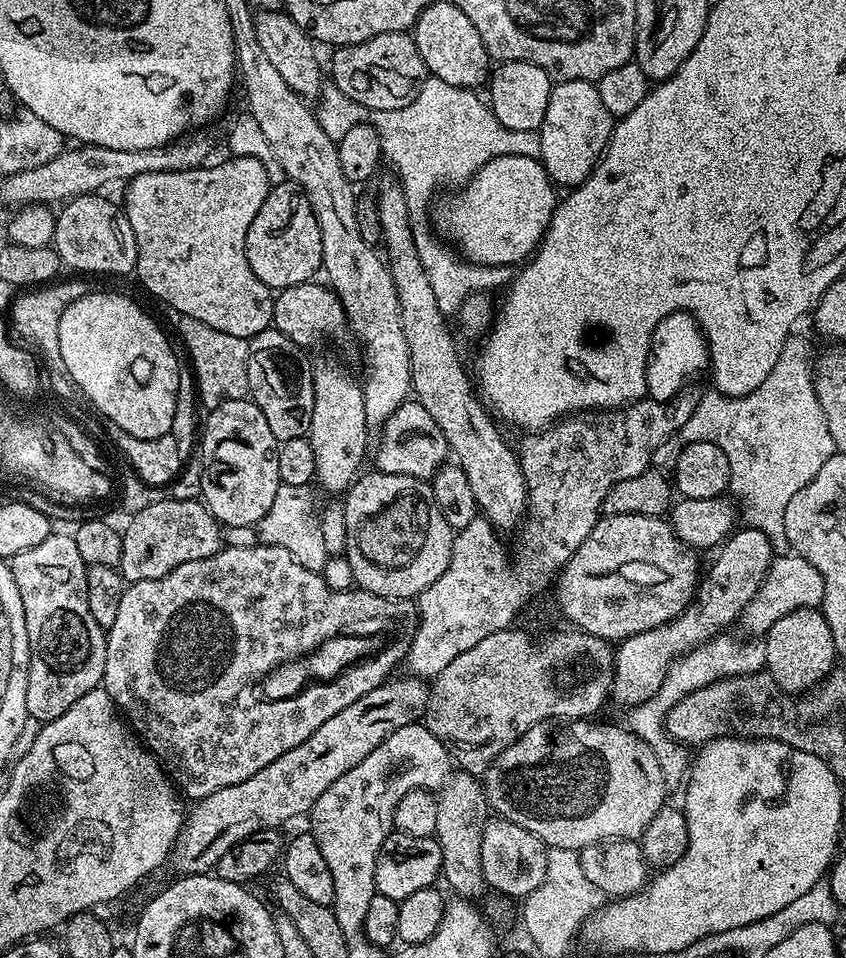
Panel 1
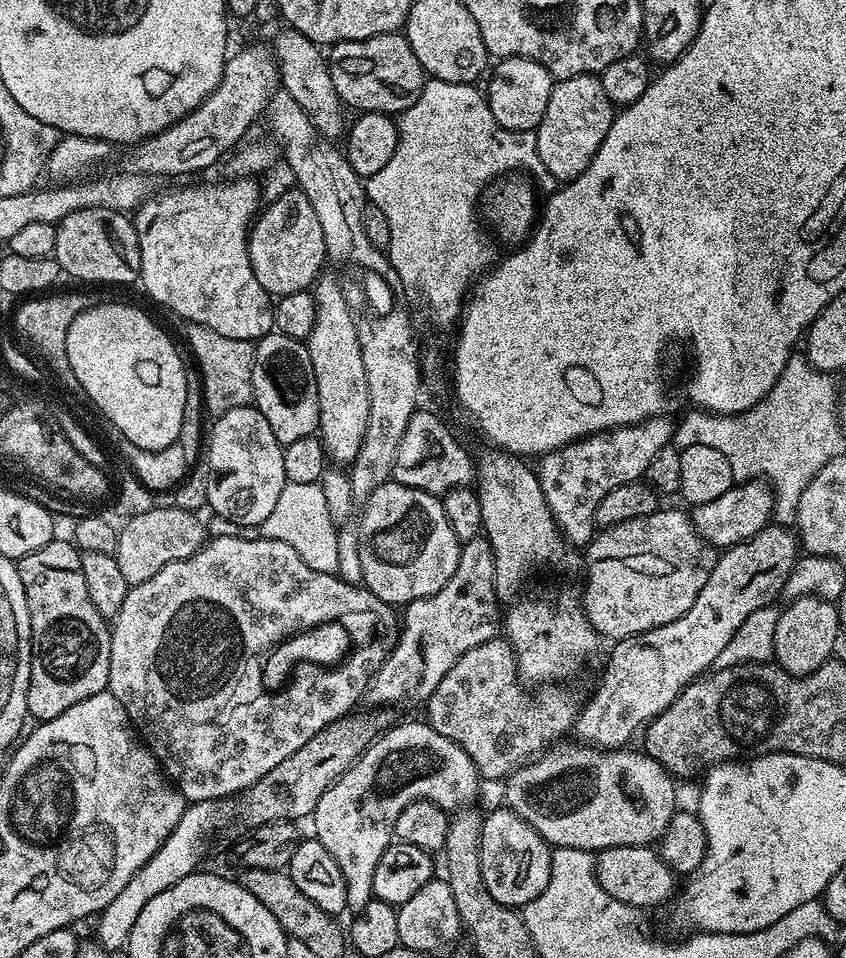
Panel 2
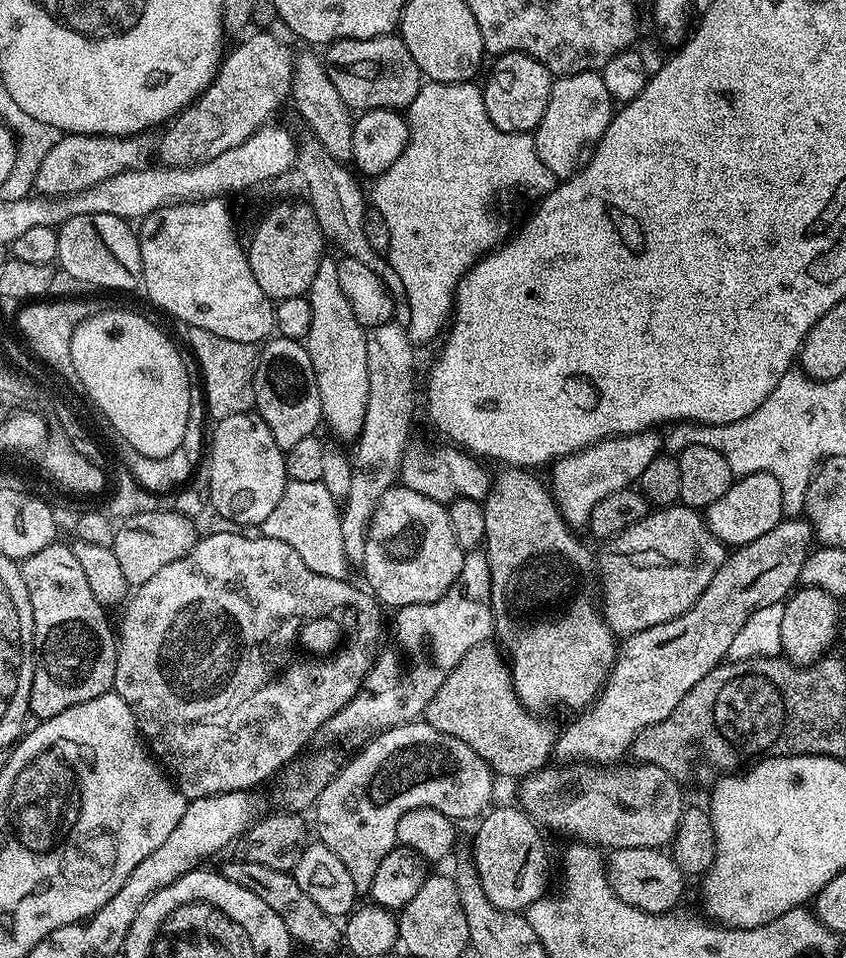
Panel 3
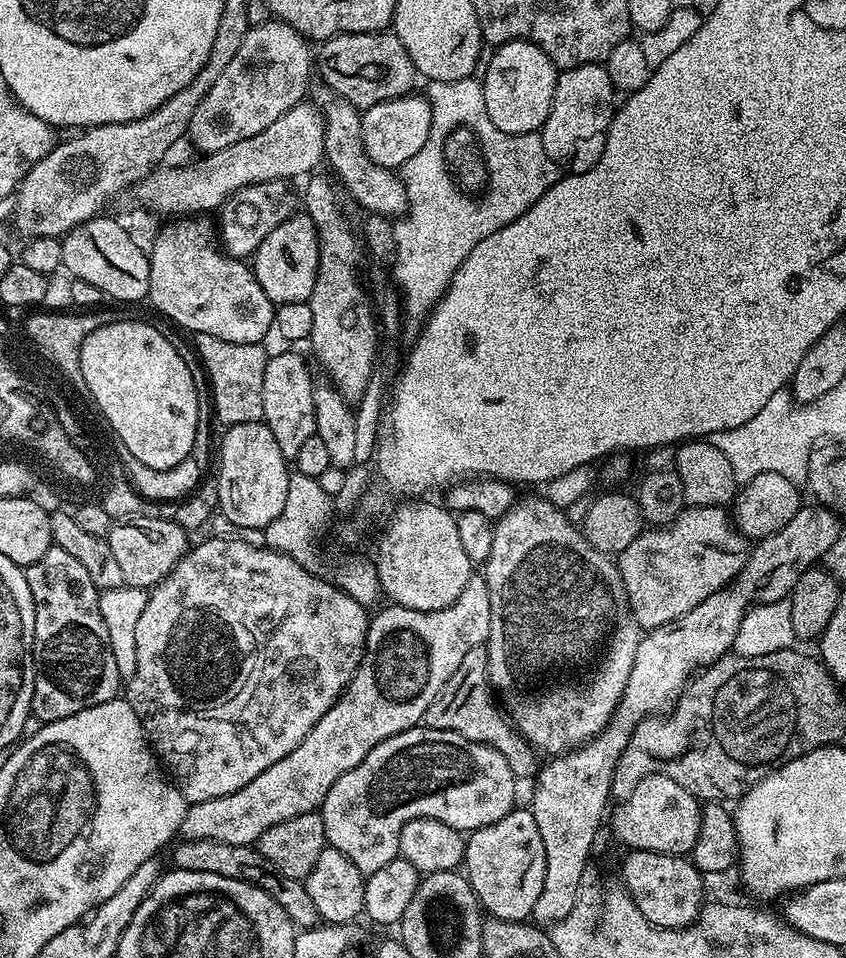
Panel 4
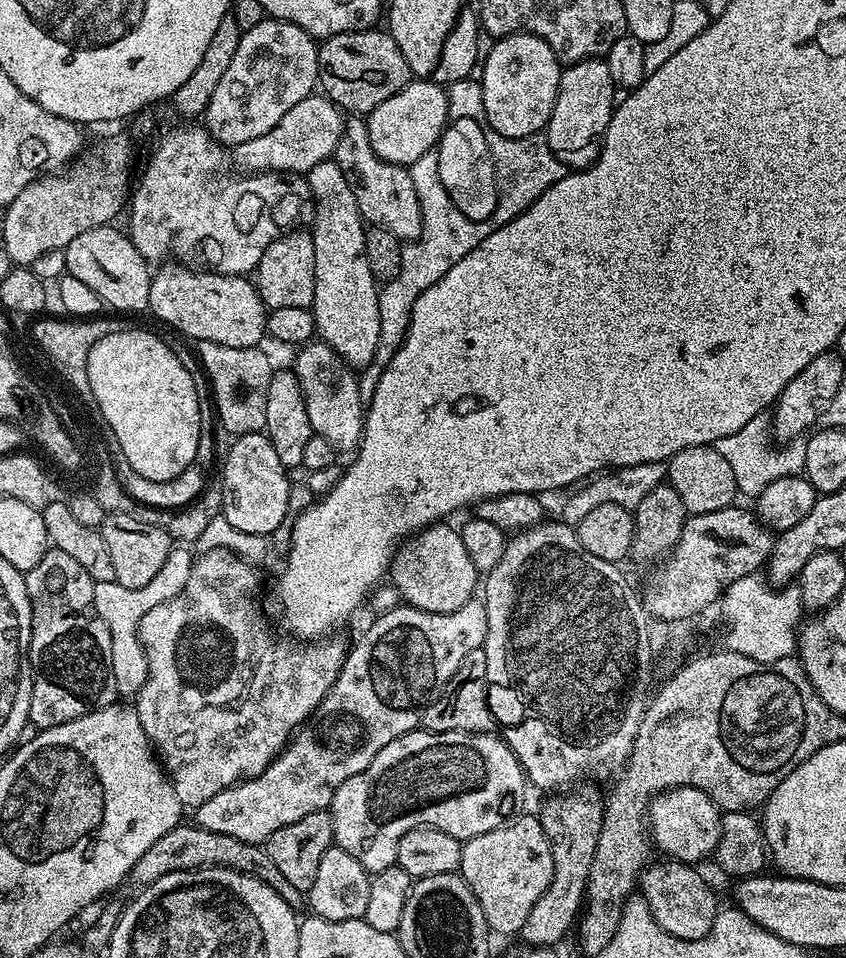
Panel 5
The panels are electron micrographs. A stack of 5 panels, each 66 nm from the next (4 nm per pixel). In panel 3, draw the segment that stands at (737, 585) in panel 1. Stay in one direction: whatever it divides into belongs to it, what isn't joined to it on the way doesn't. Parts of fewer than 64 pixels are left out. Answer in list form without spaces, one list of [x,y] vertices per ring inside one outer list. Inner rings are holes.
[[[785,518],[781,520],[770,534],[762,534],[762,538],[754,538],[754,542],[741,544],[729,555],[728,559],[710,578],[710,586],[702,590],[702,594],[678,618],[670,622],[662,622],[658,626],[650,626],[641,632],[633,632],[628,640],[619,645],[616,664],[608,676],[604,690],[591,705],[564,733],[557,735],[554,740],[554,756],[560,760],[581,760],[584,766],[612,766],[615,760],[629,755],[632,741],[644,731],[654,726],[670,714],[727,657],[730,642],[738,635],[738,630],[746,626],[746,618],[754,614],[754,610],[762,610],[762,606],[783,604],[790,593],[797,587],[802,566],[806,562],[809,552],[814,548],[814,525],[807,518]]]

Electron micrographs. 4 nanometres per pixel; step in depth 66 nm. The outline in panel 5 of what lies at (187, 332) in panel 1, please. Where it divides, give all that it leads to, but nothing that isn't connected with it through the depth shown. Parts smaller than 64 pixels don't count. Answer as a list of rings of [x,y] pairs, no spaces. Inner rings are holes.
[[[195,341],[194,348],[200,355],[200,364],[203,375],[207,376],[212,389],[214,412],[218,417],[221,429],[232,432],[233,437],[245,436],[251,432],[264,432],[266,426],[266,390],[270,390],[270,378],[274,365],[268,361],[268,356],[263,352],[263,347],[243,348],[242,346],[222,346],[218,342]]]

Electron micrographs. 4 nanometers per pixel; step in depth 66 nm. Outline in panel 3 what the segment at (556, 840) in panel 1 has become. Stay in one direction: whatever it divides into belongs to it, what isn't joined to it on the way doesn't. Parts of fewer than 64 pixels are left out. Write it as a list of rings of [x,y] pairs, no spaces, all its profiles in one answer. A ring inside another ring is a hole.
[[[640,762],[635,767],[636,788],[628,788],[627,778],[612,772],[616,770],[600,770],[595,776],[592,773],[595,771],[584,768],[556,771],[548,766],[523,777],[519,803],[541,825],[570,832],[576,835],[577,841],[595,842],[604,850],[663,849],[675,841],[684,817],[686,801],[680,793],[681,785],[673,776],[666,774],[666,770],[653,764]]]

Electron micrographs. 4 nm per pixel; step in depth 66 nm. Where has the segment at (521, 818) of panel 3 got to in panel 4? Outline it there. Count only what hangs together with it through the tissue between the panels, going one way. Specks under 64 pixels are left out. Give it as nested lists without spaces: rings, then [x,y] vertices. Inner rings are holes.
[[[513,807],[506,818],[498,818],[498,822],[471,833],[464,845],[463,875],[467,876],[481,909],[498,920],[527,921],[544,889],[546,846],[542,846],[534,814],[527,807],[520,807]]]

